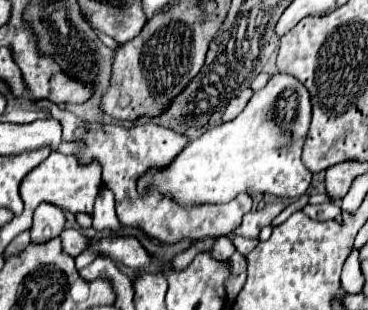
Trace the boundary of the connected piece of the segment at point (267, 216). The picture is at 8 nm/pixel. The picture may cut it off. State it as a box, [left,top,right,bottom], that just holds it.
[229,201,285,239]

